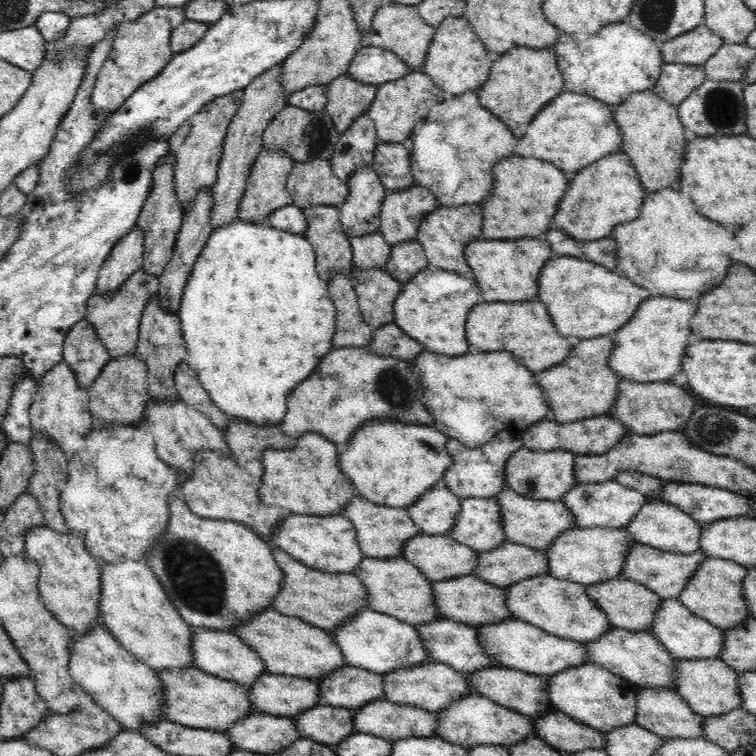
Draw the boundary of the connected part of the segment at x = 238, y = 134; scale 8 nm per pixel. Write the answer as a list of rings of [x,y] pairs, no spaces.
[[[280,62],[274,68],[266,70],[264,74],[256,76],[256,79],[252,80],[243,90],[243,100],[239,104],[238,112],[236,112],[223,142],[223,154],[219,162],[217,181],[213,186],[214,206],[212,206],[212,220],[210,220],[212,229],[240,219],[239,204],[242,202],[244,192],[246,192],[252,163],[258,156],[260,149],[264,147],[264,130],[272,122],[272,118],[276,118],[279,110],[289,104],[287,94],[281,84],[282,66],[283,62]]]

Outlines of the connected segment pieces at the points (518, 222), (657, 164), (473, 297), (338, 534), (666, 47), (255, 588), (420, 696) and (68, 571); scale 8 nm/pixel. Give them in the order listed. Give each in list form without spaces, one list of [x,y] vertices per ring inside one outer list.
[[[516,154],[501,158],[492,169],[494,190],[488,198],[482,201],[481,206],[481,232],[486,239],[517,239],[524,237],[541,238],[544,232],[551,229],[549,224],[557,213],[560,200],[568,190],[569,175],[552,163],[542,162],[532,156],[518,156]]]
[[[651,90],[632,92],[632,96],[615,105],[614,123],[618,125],[623,136],[623,150],[636,169],[642,186],[650,192],[658,188],[672,188],[678,190],[680,186],[679,174],[681,162],[684,160],[688,139],[686,129],[682,125],[678,109],[666,102]]]
[[[446,269],[419,270],[408,282],[401,283],[401,291],[393,302],[393,322],[426,350],[448,356],[460,356],[472,350],[466,335],[468,311],[478,302],[479,285],[470,278]]]
[[[288,513],[275,528],[274,546],[305,566],[332,574],[352,574],[366,558],[358,545],[355,526],[342,514],[318,516]]]
[[[699,24],[676,38],[664,41],[659,47],[665,63],[694,64],[703,67],[723,44],[723,40],[705,24]]]
[[[168,497],[169,519],[164,536],[148,552],[146,564],[164,587],[168,599],[178,609],[184,622],[191,627],[202,627],[221,631],[243,623],[252,615],[272,608],[272,600],[278,596],[284,573],[274,561],[271,548],[250,526],[232,520],[207,519],[193,513],[178,497]]]
[[[426,661],[412,668],[400,668],[386,672],[384,676],[383,698],[394,703],[408,704],[430,712],[436,712],[448,704],[460,700],[464,695],[474,694],[468,685],[468,675],[456,671],[441,662]]]
[[[46,525],[30,527],[26,532],[26,556],[35,558],[40,566],[39,592],[44,605],[58,621],[83,635],[94,625],[100,625],[102,592],[102,564],[84,547],[84,538],[74,532],[63,534]]]

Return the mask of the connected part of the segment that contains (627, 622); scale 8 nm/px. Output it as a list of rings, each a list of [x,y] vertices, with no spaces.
[[[622,578],[588,584],[585,586],[588,599],[600,607],[602,613],[606,613],[612,627],[625,628],[631,631],[646,631],[651,627],[652,619],[656,616],[662,600],[649,588],[636,582]]]

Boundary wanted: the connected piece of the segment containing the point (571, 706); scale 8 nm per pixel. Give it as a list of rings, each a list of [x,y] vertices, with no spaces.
[[[591,663],[566,668],[546,677],[550,704],[556,711],[605,733],[613,728],[635,723],[638,686]]]

